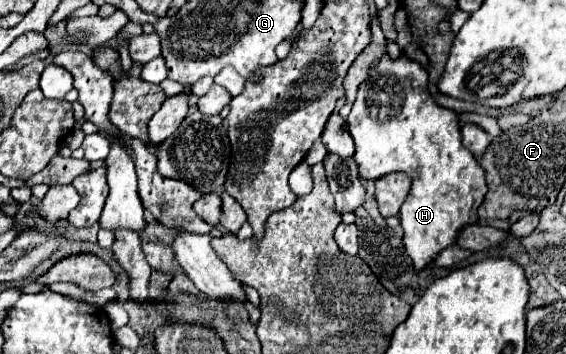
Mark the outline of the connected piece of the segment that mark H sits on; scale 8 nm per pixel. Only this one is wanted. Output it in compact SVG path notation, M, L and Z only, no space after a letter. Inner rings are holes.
M382 55L368 71L368 79L358 87L358 97L352 105L352 111L346 119L348 131L356 143L354 159L358 163L360 177L378 179L392 171L402 171L412 179L410 193L402 205L402 227L404 227L404 247L414 261L416 269L426 267L444 247L452 245L456 233L470 223L478 221L478 207L486 195L486 179L484 169L462 145L460 139L460 121L452 109L440 107L432 93L428 91L428 73L426 69L406 57L400 55L392 59L390 55Z

